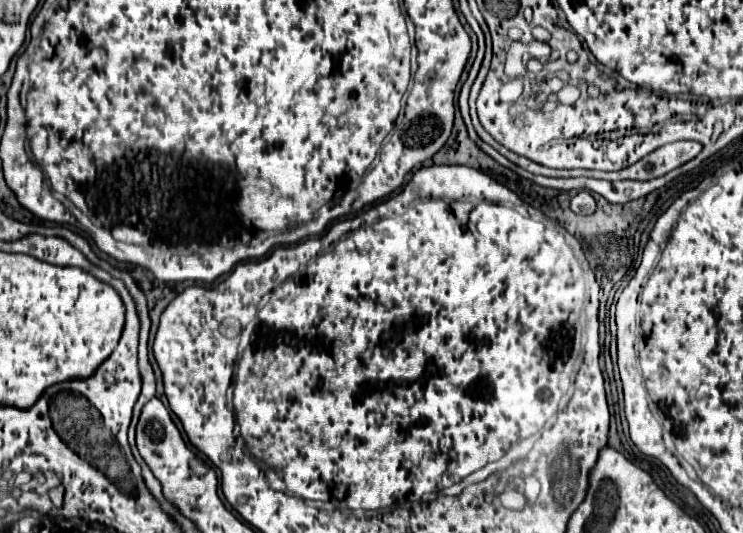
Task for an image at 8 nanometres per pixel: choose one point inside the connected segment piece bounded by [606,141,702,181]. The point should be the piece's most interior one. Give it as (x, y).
(664, 159)

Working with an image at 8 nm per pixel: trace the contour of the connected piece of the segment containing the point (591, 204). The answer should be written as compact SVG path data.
M580 191L576 197L572 197L570 209L578 215L592 215L596 209L596 201L588 191Z

